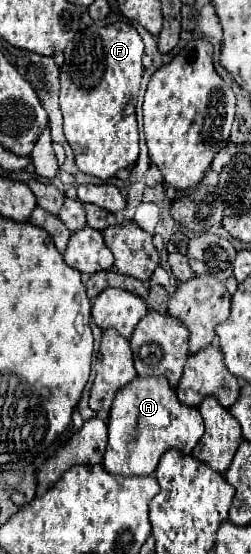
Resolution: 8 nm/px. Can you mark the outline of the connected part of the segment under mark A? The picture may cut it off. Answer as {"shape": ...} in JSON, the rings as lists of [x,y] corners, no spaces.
{"shape":[[[137,377],[119,389],[113,399],[107,429],[109,441],[103,467],[115,475],[151,475],[165,451],[177,449],[189,455],[205,431],[199,411],[179,403],[175,391],[163,377]]]}

